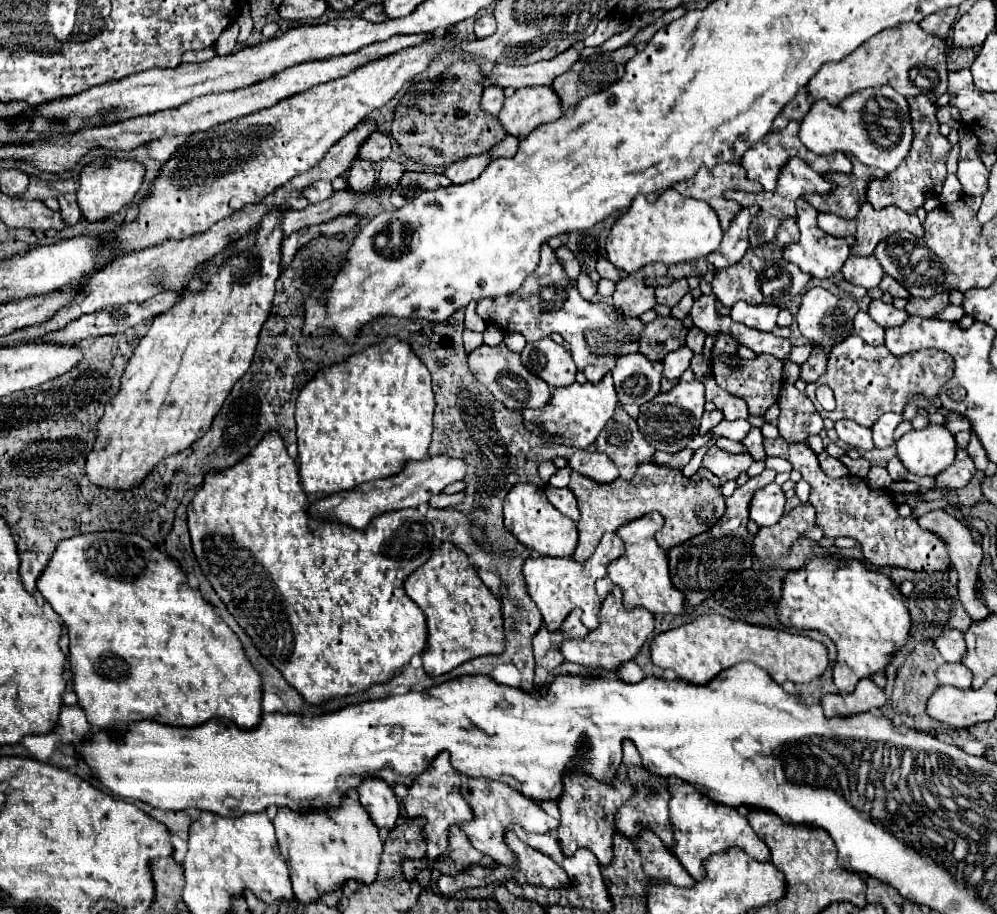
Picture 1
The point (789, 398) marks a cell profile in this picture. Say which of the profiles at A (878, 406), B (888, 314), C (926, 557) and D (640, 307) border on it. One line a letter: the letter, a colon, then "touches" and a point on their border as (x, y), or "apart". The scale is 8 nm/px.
A: touches (813, 405)
B: apart
C: touches (791, 442)
D: apart

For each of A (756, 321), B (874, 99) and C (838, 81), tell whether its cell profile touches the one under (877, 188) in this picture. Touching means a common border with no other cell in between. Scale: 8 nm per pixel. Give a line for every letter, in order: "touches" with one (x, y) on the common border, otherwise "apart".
A: apart
B: touches (912, 139)
C: touches (923, 93)

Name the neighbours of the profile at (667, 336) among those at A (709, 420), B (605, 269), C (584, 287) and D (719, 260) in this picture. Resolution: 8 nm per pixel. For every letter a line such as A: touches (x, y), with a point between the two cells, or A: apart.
A: apart
B: apart
C: apart
D: apart

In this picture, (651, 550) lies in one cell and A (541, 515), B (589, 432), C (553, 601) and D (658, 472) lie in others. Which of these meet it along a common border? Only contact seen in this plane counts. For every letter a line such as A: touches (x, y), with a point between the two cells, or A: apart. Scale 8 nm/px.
A: apart
B: apart
C: touches (624, 548)
D: touches (656, 533)

